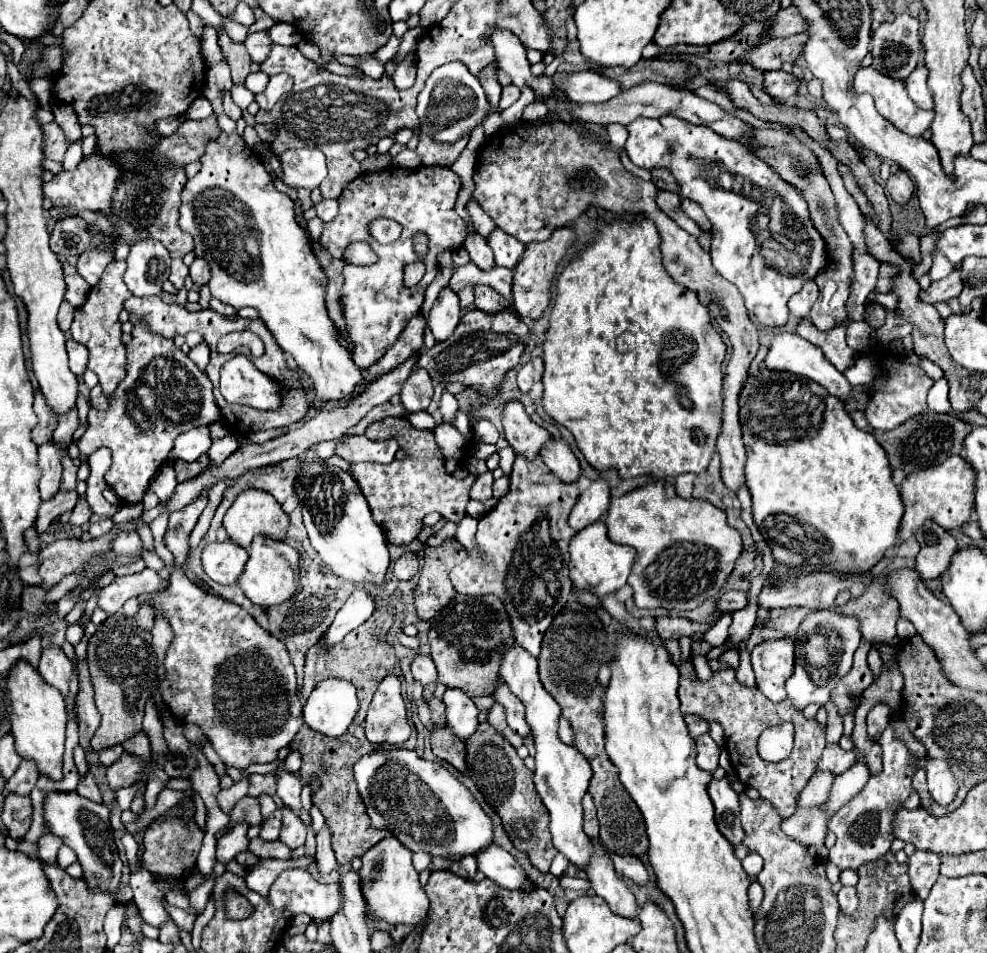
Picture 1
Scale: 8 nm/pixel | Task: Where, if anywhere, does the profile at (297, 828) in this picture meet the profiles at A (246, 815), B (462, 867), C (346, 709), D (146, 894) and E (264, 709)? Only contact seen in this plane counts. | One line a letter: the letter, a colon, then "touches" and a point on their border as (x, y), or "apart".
A: apart
B: apart
C: apart
D: apart
E: apart

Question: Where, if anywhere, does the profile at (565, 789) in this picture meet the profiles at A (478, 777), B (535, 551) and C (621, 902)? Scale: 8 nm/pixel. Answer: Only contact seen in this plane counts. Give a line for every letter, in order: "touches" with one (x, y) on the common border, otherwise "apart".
A: touches (547, 811)
B: touches (527, 651)
C: touches (591, 856)

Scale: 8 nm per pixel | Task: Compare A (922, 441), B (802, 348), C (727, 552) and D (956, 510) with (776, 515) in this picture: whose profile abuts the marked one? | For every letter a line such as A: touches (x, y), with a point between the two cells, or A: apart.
A: touches (874, 438)
B: touches (807, 377)
C: apart
D: touches (902, 513)

